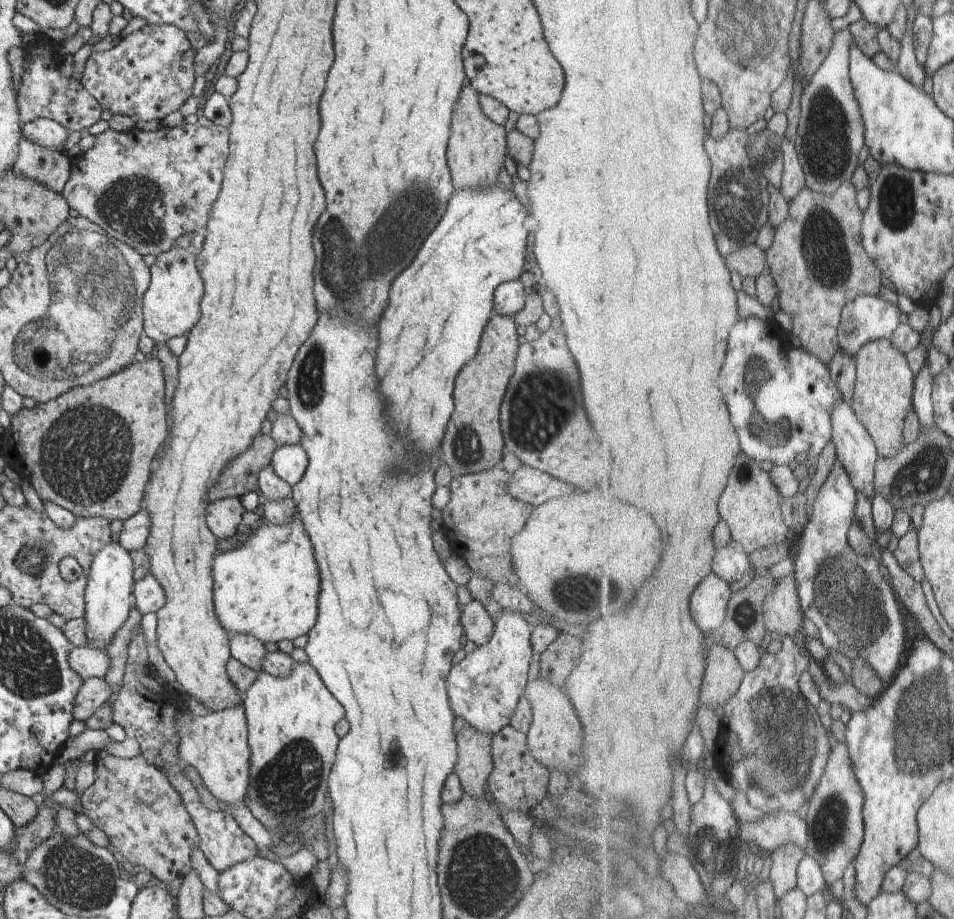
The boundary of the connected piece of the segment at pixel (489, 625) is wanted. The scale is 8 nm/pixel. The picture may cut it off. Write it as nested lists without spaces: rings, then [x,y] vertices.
[[[472,600],[462,606],[461,625],[463,626],[464,640],[470,640],[478,647],[490,642],[494,623],[480,601]]]

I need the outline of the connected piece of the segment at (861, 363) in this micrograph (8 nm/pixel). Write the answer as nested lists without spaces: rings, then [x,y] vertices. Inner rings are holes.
[[[892,339],[868,343],[857,356],[859,379],[853,407],[862,422],[873,434],[884,457],[898,456],[908,444],[907,418],[915,408],[917,377],[906,354],[895,346]]]

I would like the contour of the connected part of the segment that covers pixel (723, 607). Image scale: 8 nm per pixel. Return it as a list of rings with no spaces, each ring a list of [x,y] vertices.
[[[714,573],[694,594],[692,610],[700,628],[706,633],[726,624],[731,600],[735,595],[732,583]]]

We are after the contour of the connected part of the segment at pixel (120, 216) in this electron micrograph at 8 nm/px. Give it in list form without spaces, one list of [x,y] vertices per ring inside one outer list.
[[[197,122],[173,128],[162,126],[159,130],[147,132],[135,126],[126,132],[107,129],[95,137],[92,148],[71,158],[71,175],[61,192],[71,209],[98,224],[110,236],[128,243],[142,256],[158,256],[174,248],[179,236],[206,228],[212,205],[221,190],[229,155],[227,128],[214,124],[204,127]]]

